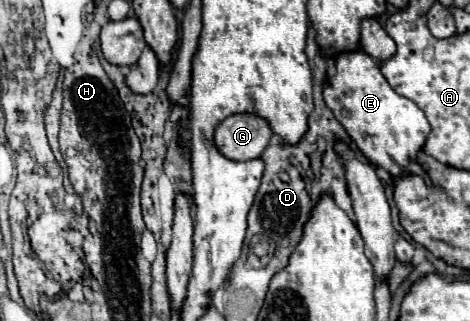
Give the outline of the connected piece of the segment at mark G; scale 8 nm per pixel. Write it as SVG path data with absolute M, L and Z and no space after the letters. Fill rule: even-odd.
M230 115L214 131L216 149L232 161L250 161L262 155L272 131L254 115Z

